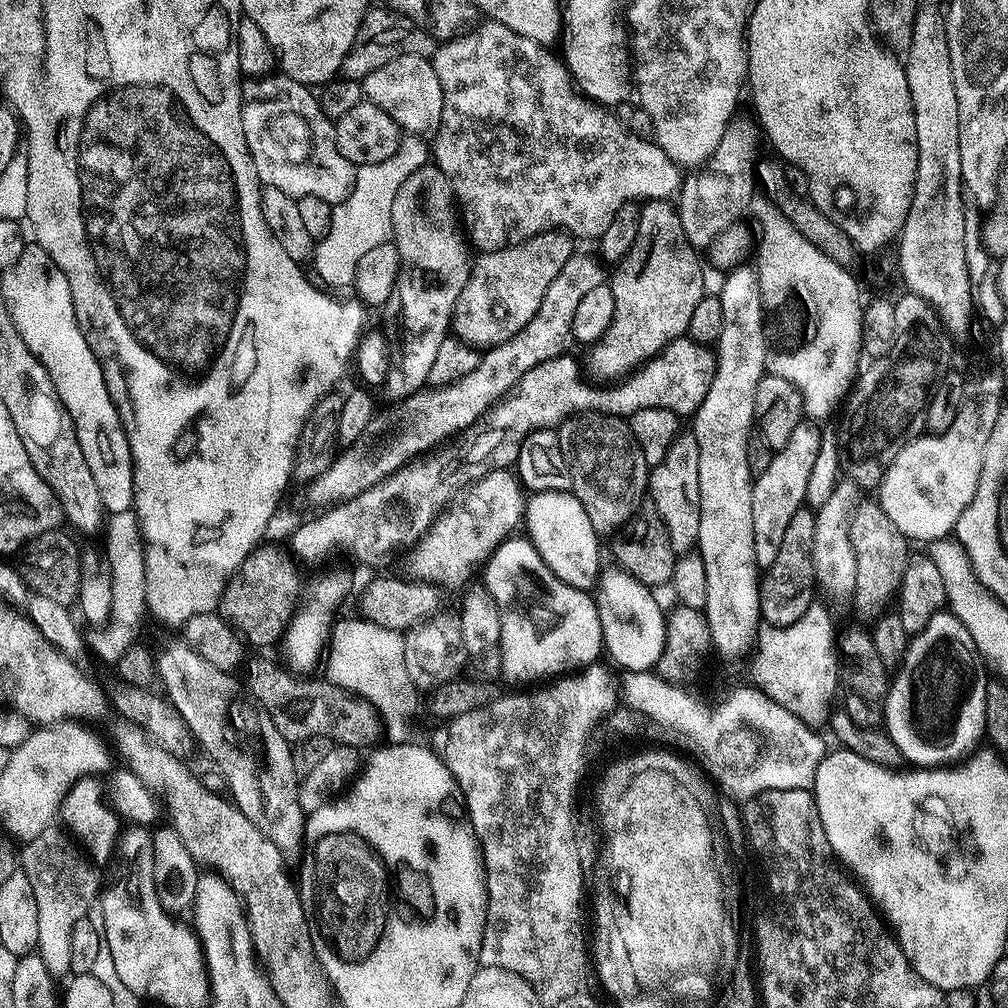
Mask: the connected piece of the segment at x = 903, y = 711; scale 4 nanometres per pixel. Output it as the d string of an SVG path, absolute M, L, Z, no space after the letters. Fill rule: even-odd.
M942 610L926 622L921 632L909 639L908 648L900 660L884 695L882 728L898 746L901 757L909 760L909 765L921 768L948 766L967 757L985 739L986 733L986 686L990 679L984 673L985 661L976 651L970 630L950 610Z

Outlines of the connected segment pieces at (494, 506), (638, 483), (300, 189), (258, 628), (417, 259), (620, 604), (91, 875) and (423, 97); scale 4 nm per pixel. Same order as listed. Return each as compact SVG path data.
M499 468L493 472L487 472L482 478L473 480L471 484L467 485L463 489L462 495L464 497L461 498L460 504L453 503L451 507L441 512L418 541L418 549L420 548L419 579L444 590L460 587L463 589L469 583L467 580L471 578L472 571L475 568L477 571L484 560L492 555L493 550L503 540L509 539L515 533L512 531L519 524L521 527L526 520L526 489L515 471Z
M590 412L565 420L559 425L558 435L562 454L570 466L570 491L578 498L578 502L582 502L582 510L586 510L590 517L590 526L594 526L598 534L615 533L631 518L648 491L650 465L646 462L646 454L642 454L642 446L638 446L638 438L634 438L631 423L622 416L603 416Z
M265 74L259 78L245 79L242 84L242 96L244 99L242 103L242 130L246 134L246 146L248 147L248 152L254 158L254 166L258 170L258 178L260 179L261 185L277 188L285 194L290 194L297 198L302 196L322 198L335 206L343 202L352 193L352 187L356 181L356 168L349 160L342 158L342 154L336 145L336 125L333 121L326 118L326 114L320 108L319 99L314 95L314 92L312 96L312 92L313 89L309 85L294 82L290 77L283 74Z
M267 544L257 546L245 555L235 576L229 580L228 585L224 588L224 593L220 595L218 605L220 617L242 637L245 645L253 644L256 648L268 648L275 640L277 643L283 637L288 630L288 623L292 621L293 616L297 615L298 603L296 604L296 599L300 596L300 578L292 566L293 561L279 556L275 546Z
M429 162L419 168L402 184L402 190L398 190L392 211L392 236L400 255L400 277L396 280L396 288L390 294L388 303L383 305L382 312L383 327L392 351L392 370L388 375L386 391L393 396L393 401L399 402L428 384L434 357L438 355L442 342L450 335L452 315L462 294L462 286L466 286L472 269L473 257L468 256L470 244L462 231L456 198L446 174L442 174L435 163Z
M619 566L605 567L600 573L598 587L594 592L598 618L602 622L603 651L624 672L647 672L655 669L656 663L662 658L668 626L665 609L660 609L656 596L649 585L638 582L630 573Z
M56 826L48 827L38 838L25 843L19 849L18 864L26 878L30 878L30 886L34 886L34 902L38 902L36 952L46 962L52 976L67 977L72 970L70 934L74 934L74 922L87 917L90 906L97 903L98 893L102 888L102 883L96 877L97 869L85 859L81 849Z
M406 54L402 58L394 58L394 62L386 62L386 66L366 74L362 83L367 100L386 110L386 114L390 114L390 118L394 118L407 135L435 137L442 122L444 95L442 82L438 82L438 74L429 57Z

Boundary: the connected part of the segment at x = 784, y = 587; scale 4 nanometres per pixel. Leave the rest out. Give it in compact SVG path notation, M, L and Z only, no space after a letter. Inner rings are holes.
M808 506L798 509L794 518L790 518L790 526L786 526L782 546L778 546L778 554L774 557L774 562L766 569L759 581L760 619L763 623L790 626L790 622L798 622L798 618L802 618L802 614L806 614L806 610L814 602L812 591L817 591L818 588L812 561L815 525L815 511Z

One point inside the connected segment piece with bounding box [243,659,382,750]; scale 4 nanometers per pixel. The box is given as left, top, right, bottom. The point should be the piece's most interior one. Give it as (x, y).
(302, 709)

